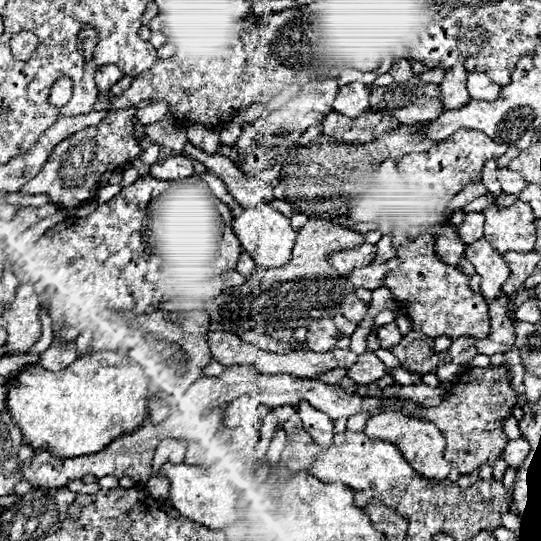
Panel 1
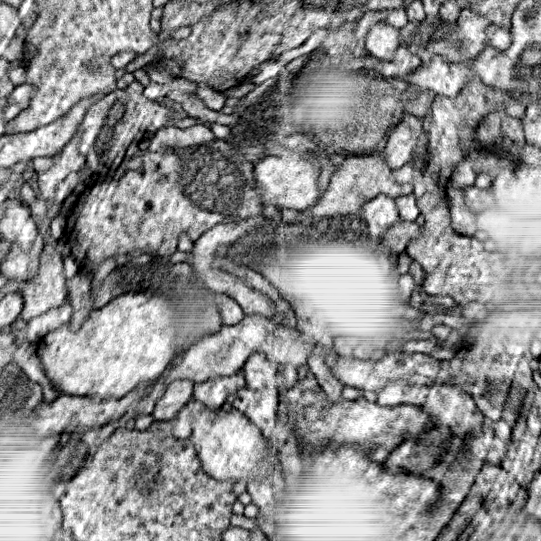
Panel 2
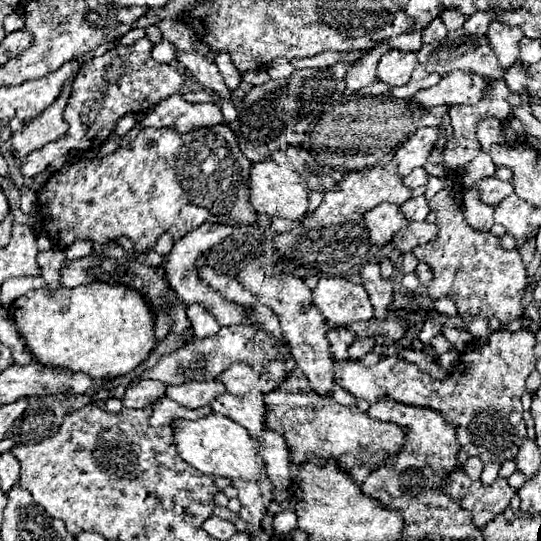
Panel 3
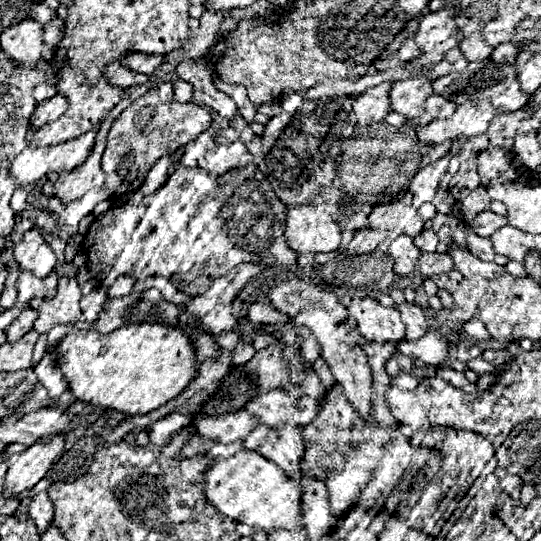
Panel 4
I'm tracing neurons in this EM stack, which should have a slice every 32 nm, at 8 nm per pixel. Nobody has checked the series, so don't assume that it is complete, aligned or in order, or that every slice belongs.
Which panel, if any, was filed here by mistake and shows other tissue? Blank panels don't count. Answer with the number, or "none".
none

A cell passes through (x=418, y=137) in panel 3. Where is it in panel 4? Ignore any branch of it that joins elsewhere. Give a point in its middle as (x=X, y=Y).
(x=425, y=186)

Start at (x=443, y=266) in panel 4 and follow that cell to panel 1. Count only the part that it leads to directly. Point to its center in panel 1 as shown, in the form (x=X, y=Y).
(x=371, y=278)

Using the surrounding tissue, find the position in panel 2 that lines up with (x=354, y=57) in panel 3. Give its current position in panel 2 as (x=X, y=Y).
(x=346, y=31)

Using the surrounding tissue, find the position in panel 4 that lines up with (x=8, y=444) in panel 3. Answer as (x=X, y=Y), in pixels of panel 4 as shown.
(x=42, y=486)

